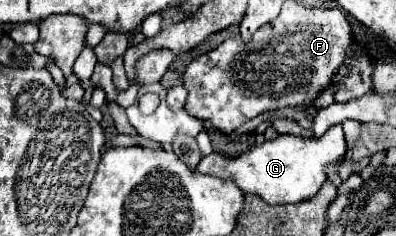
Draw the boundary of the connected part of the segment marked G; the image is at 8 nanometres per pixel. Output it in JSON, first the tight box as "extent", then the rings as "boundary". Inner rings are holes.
{"extent":[197,127,346,205],"boundary":[[[330,127],[320,139],[304,139],[294,135],[278,135],[272,141],[264,141],[262,145],[254,145],[250,151],[238,157],[226,157],[220,153],[210,153],[202,158],[197,170],[220,179],[234,181],[244,195],[256,193],[268,205],[286,205],[298,203],[318,193],[320,185],[328,179],[324,167],[338,161],[346,155],[344,131],[342,127]]]}

